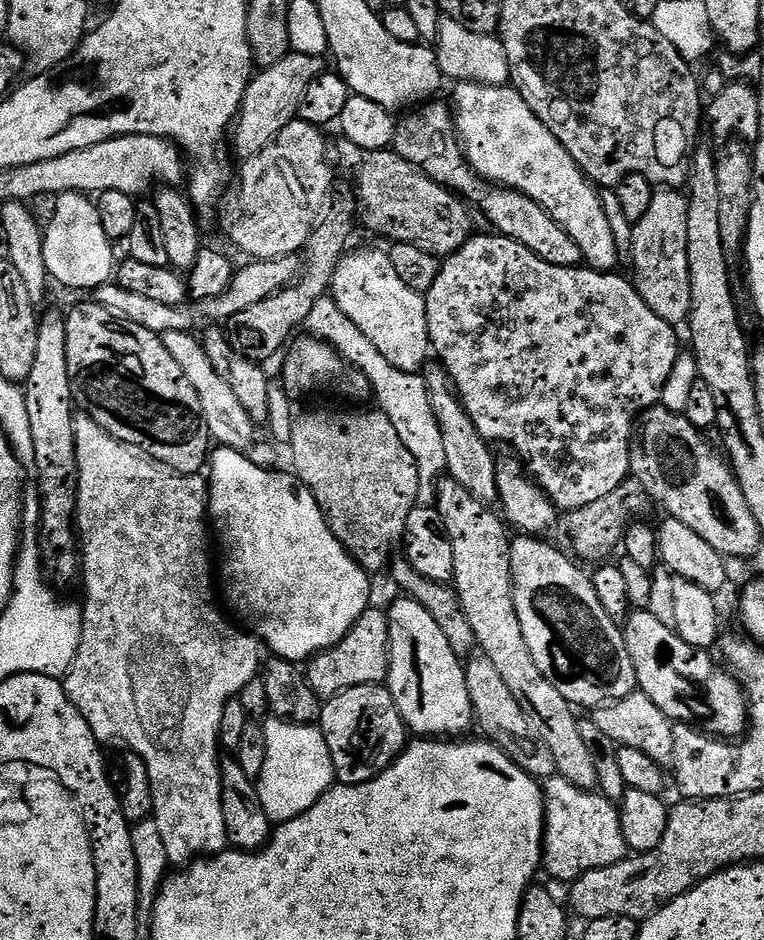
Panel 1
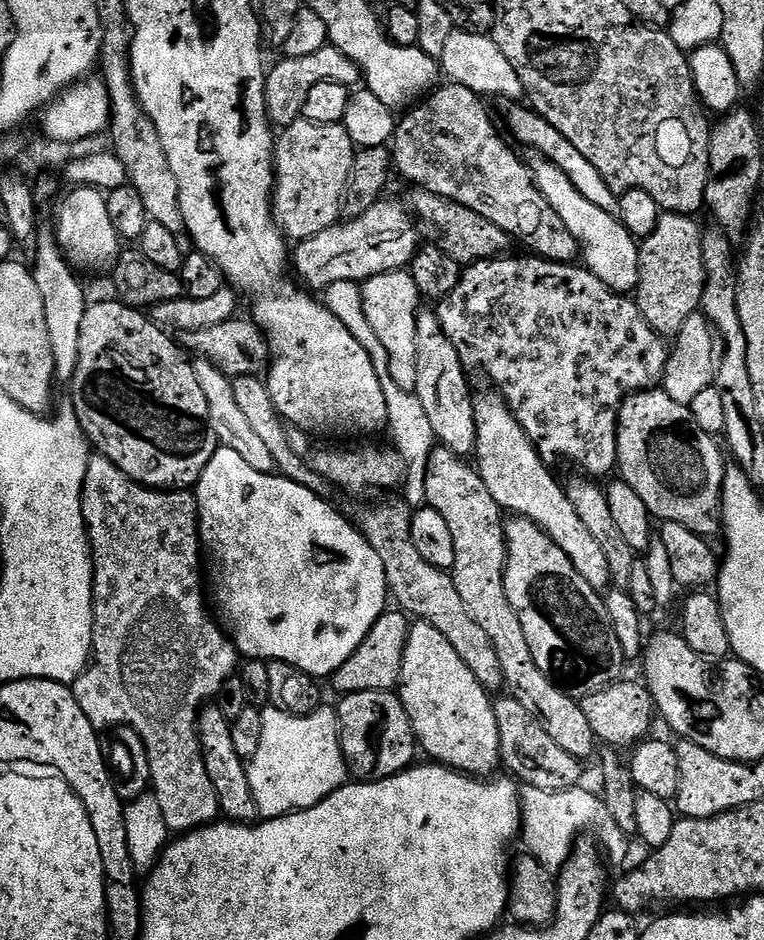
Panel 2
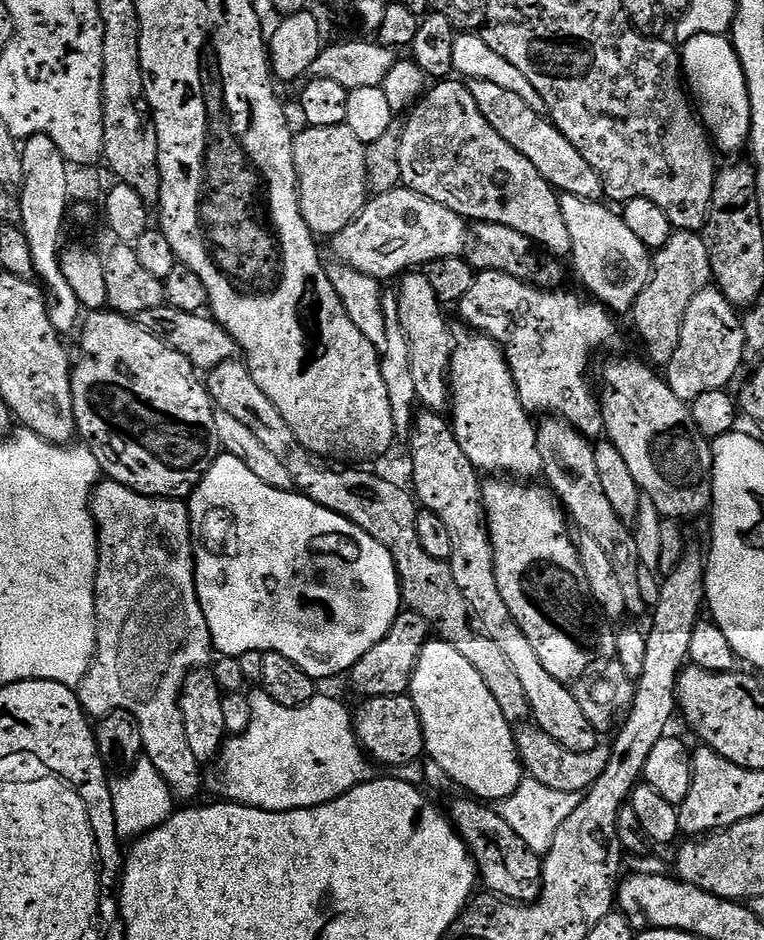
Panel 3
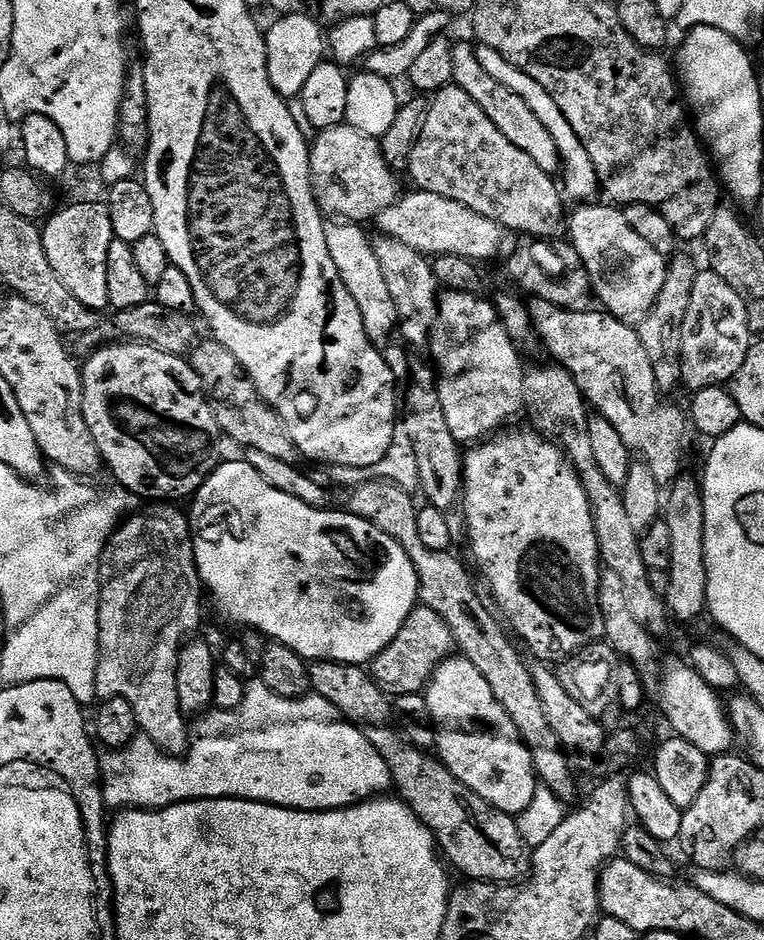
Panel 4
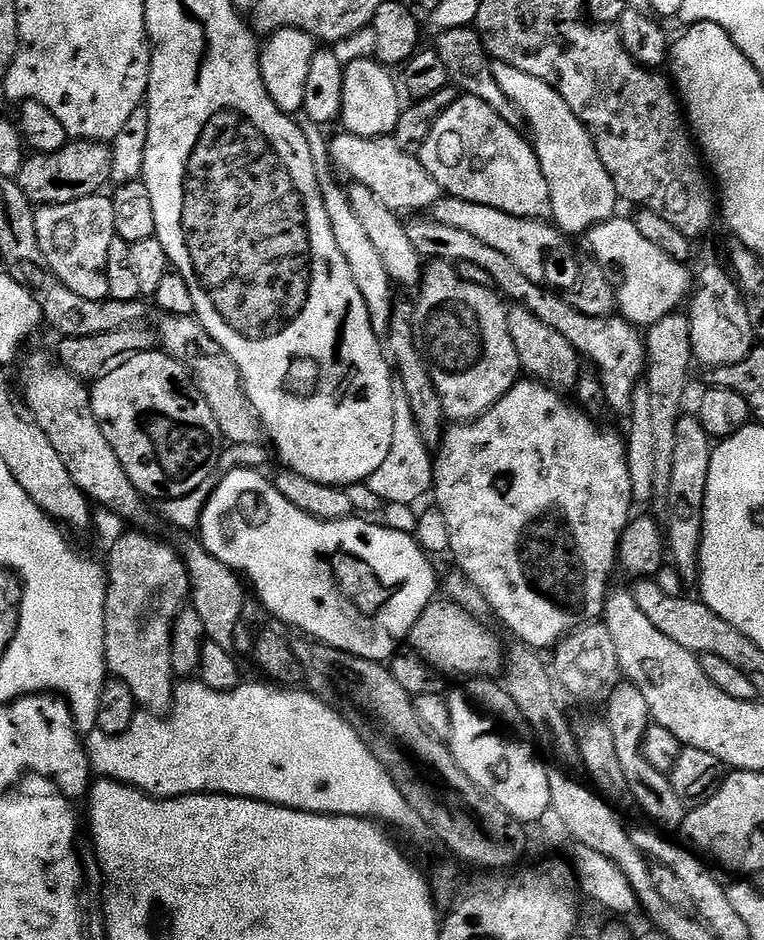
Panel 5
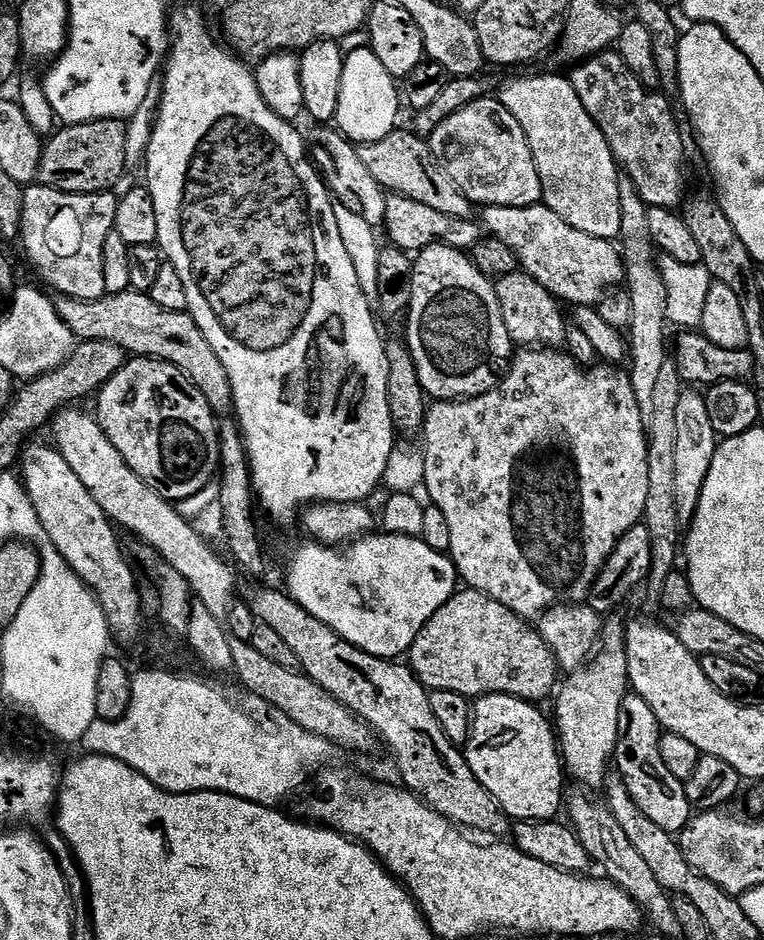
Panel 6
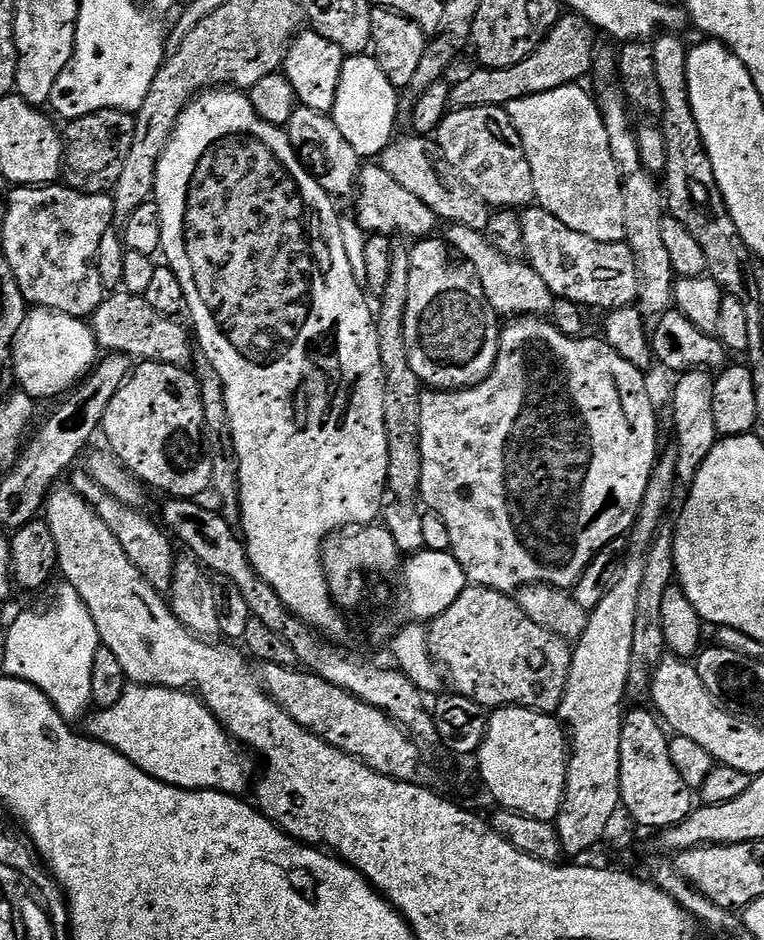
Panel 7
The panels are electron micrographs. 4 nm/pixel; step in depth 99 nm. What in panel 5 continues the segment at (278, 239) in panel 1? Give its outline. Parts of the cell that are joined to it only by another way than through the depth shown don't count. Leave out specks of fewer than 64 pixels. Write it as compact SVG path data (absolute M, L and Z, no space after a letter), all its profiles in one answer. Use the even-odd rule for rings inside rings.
M344 130L341 136L332 136L330 151L332 163L337 173L344 172L349 181L361 184L374 194L382 206L397 214L420 214L423 210L431 210L442 199L438 182L426 174L426 166L422 166L419 155L402 150L391 135L386 136L355 136Z

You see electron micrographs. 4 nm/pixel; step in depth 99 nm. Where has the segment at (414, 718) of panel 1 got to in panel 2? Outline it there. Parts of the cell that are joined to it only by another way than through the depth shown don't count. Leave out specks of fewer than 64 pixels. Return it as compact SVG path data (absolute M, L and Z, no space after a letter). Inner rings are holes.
M416 622L408 629L406 654L402 658L398 695L402 706L406 706L406 714L410 714L412 729L416 735L416 743L425 757L446 768L454 768L457 772L471 774L477 778L488 778L497 767L501 767L500 739L498 738L498 718L494 718L492 709L494 700L487 688L484 688L470 674L470 666L454 654L454 646L434 630L434 626Z

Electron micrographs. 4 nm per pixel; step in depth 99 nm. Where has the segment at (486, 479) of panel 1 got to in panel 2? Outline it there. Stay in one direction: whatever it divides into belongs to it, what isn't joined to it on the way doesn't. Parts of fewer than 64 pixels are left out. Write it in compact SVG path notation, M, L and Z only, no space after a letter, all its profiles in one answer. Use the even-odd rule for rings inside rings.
M435 311L417 313L418 380L414 394L430 417L437 441L454 454L468 458L476 451L476 419L474 418L474 391L468 385L469 373L460 361L454 342L446 338ZM465 372L465 373L464 373Z

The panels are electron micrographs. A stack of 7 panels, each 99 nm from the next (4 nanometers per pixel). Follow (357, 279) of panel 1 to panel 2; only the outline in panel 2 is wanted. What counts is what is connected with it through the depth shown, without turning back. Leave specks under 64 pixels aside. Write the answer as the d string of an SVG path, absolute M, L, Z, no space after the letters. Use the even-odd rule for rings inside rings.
M400 269L386 274L372 276L361 287L363 309L366 318L381 339L390 358L390 374L400 389L415 391L418 380L417 313L420 311L422 297L414 282L411 271Z

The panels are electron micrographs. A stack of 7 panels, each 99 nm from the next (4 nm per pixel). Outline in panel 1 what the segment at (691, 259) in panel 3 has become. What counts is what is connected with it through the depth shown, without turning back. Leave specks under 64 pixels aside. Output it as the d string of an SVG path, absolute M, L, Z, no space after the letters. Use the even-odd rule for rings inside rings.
M656 190L650 198L650 207L646 215L632 226L632 272L630 279L635 284L642 302L662 318L662 322L673 326L680 326L687 321L692 312L690 306L690 254L686 246L686 210L688 198L680 190Z

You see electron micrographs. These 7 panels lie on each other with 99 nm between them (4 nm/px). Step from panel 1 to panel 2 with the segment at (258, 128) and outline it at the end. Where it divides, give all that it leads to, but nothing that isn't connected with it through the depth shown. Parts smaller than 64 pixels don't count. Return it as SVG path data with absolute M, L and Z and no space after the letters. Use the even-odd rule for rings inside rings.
M326 46L317 50L315 54L306 54L306 58L280 58L276 65L269 67L266 72L264 85L266 86L266 110L268 118L276 126L293 124L303 113L306 97L310 90L318 86L318 82L338 82L350 90L355 89L361 83L360 67L342 54L342 50ZM357 83L357 84L356 84ZM356 84L356 85L355 85Z

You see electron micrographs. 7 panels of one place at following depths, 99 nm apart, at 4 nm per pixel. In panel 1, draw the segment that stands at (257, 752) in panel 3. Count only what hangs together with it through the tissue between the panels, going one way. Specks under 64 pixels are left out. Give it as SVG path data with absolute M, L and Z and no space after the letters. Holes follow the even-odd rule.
M268 718L263 721L266 734L266 766L258 781L262 806L273 825L298 818L333 787L336 780L330 746L319 727L289 724L286 720Z

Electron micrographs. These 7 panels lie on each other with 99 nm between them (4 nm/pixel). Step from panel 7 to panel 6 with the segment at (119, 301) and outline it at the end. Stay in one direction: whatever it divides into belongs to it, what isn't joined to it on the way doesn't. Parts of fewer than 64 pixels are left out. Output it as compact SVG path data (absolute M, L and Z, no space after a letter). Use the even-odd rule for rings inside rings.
M131 290L117 296L106 294L101 300L87 302L60 296L55 305L62 322L72 331L77 341L114 342L133 357L173 364L194 387L202 390L213 412L228 414L233 411L232 387L222 362L218 362L214 346L206 342L202 330L198 330L194 318L187 312L162 310L162 306L158 306L158 302L154 302L149 293Z

